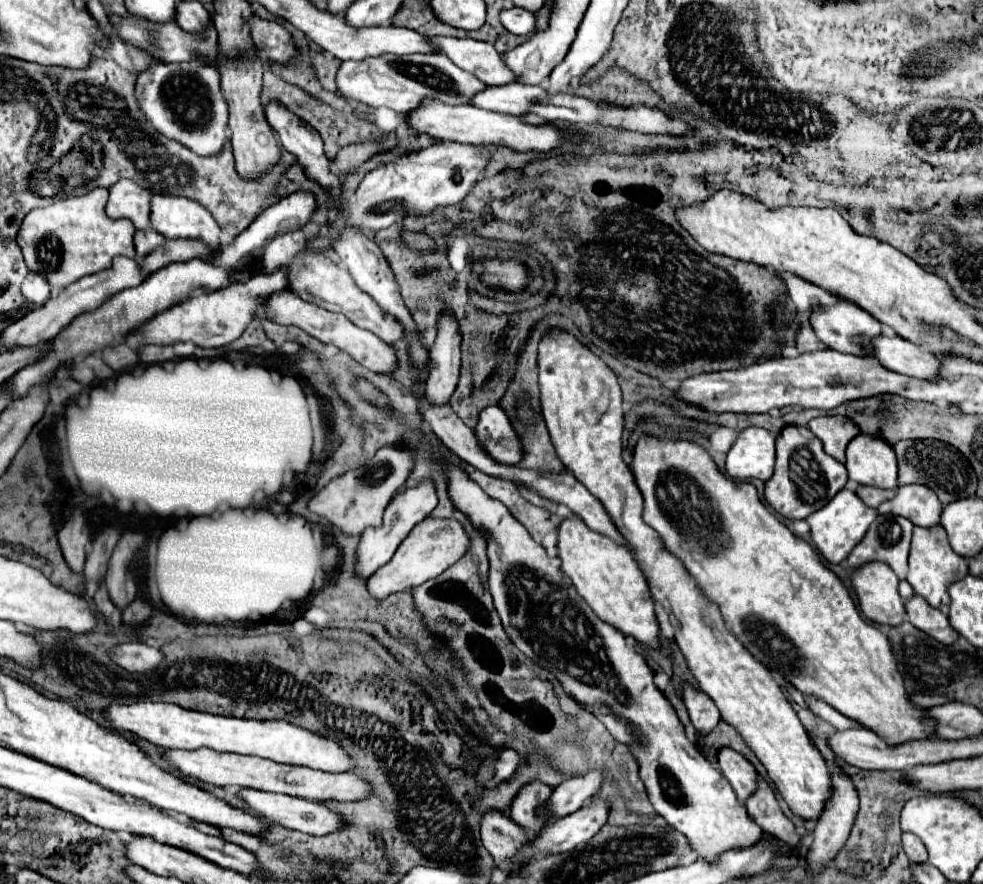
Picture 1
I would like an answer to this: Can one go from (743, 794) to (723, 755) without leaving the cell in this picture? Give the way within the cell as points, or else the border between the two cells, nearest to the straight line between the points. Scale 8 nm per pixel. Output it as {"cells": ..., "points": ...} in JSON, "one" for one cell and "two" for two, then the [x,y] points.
{"cells":"one","points":[[741,791]]}

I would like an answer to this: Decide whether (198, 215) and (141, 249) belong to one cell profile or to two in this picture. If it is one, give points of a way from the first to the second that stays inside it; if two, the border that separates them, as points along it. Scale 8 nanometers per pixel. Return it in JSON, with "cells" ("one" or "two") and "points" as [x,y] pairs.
{"cells":"two","points":[[150,226],[153,227],[153,229],[156,229],[160,234],[163,234],[167,239]]}

